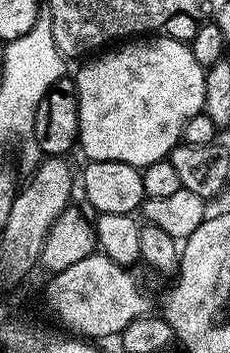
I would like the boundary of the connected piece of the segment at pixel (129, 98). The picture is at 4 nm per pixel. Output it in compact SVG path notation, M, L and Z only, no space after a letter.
M164 36L129 40L81 64L81 71L75 74L79 100L77 136L79 150L90 162L111 160L144 168L166 161L182 141L187 120L205 109L206 67L195 60L186 43Z

